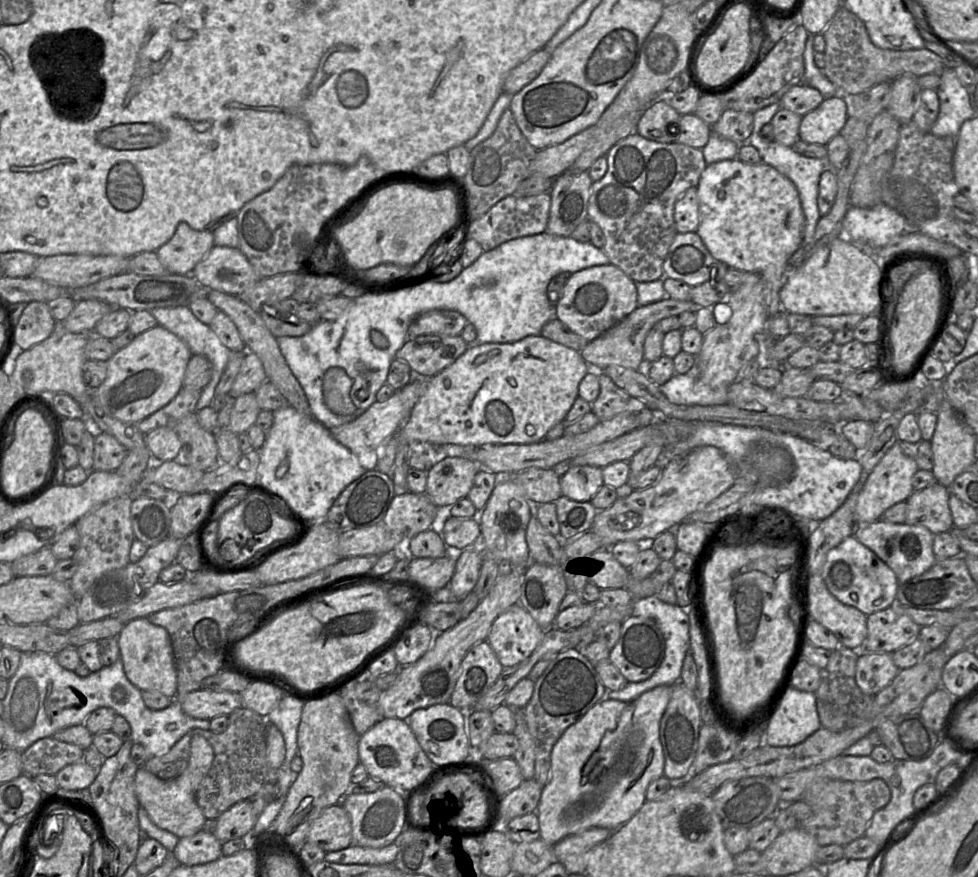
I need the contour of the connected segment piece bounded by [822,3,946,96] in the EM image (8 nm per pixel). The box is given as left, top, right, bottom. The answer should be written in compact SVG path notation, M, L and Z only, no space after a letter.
M842 6L822 32L826 47L824 51L824 75L838 88L843 96L862 93L872 86L893 81L903 74L917 77L926 74L938 74L946 68L942 59L927 48L910 50L891 50L875 46L863 21L854 13Z

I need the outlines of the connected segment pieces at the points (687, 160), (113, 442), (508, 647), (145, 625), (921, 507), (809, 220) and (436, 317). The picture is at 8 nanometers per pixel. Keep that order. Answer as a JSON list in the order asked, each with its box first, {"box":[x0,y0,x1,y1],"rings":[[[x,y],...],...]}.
[{"box":[588,132,705,282],"rings":[[[633,132],[618,141],[605,155],[608,167],[605,175],[592,183],[588,201],[588,220],[594,221],[605,236],[604,253],[611,264],[620,268],[634,282],[663,280],[663,263],[669,247],[678,233],[675,227],[674,206],[690,187],[696,187],[705,169],[702,149],[680,143],[661,143]]]},{"box":[93,431,128,471],"rings":[[[95,431],[93,470],[116,471],[128,450],[112,435]]]},{"box":[486,603,544,667],"rings":[[[517,603],[494,620],[486,640],[502,666],[511,667],[532,654],[544,633],[530,613]]]},{"box":[117,617,177,699],"rings":[[[145,617],[136,618],[124,624],[117,640],[127,679],[140,691],[157,691],[175,699],[177,670],[171,638],[167,630],[152,624]]]},{"box":[904,482,954,534],"rings":[[[938,482],[922,490],[913,491],[906,500],[904,523],[924,526],[933,534],[949,532],[954,527],[949,495],[948,488]]]},{"box":[748,103,829,274],"rings":[[[774,103],[766,106],[760,110],[753,113],[753,130],[748,139],[748,143],[757,149],[762,162],[774,167],[781,174],[789,178],[797,188],[799,193],[799,198],[801,201],[801,207],[805,217],[804,231],[803,231],[803,241],[801,246],[797,251],[789,258],[787,262],[787,274],[789,271],[794,271],[800,267],[804,261],[807,259],[807,254],[811,247],[811,242],[814,237],[815,228],[821,215],[817,206],[817,196],[818,196],[818,184],[821,173],[829,167],[827,161],[818,158],[809,158],[795,152],[791,147],[781,145],[775,141],[765,141],[760,136],[761,128],[770,123],[773,116],[780,109],[780,103]]]},{"box":[407,309,468,340],"rings":[[[433,309],[417,316],[409,325],[407,340],[422,335],[459,336],[468,323],[458,311]]]}]

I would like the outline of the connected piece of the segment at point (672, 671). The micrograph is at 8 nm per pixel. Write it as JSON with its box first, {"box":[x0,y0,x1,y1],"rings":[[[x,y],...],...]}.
{"box":[605,595,690,701],"rings":[[[656,595],[646,598],[634,599],[632,606],[632,616],[651,618],[657,623],[665,640],[664,658],[657,670],[652,674],[650,678],[640,682],[628,682],[620,690],[608,691],[605,698],[620,701],[632,701],[638,698],[642,693],[657,686],[674,685],[680,681],[683,661],[690,648],[689,612],[687,610],[682,609],[677,604],[672,605],[665,603],[661,601]]]}

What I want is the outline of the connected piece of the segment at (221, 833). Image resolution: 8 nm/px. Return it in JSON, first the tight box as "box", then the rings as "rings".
{"box":[213,800,258,844],"rings":[[[248,800],[239,801],[216,819],[217,827],[213,835],[222,844],[232,839],[246,838],[258,816]]]}

